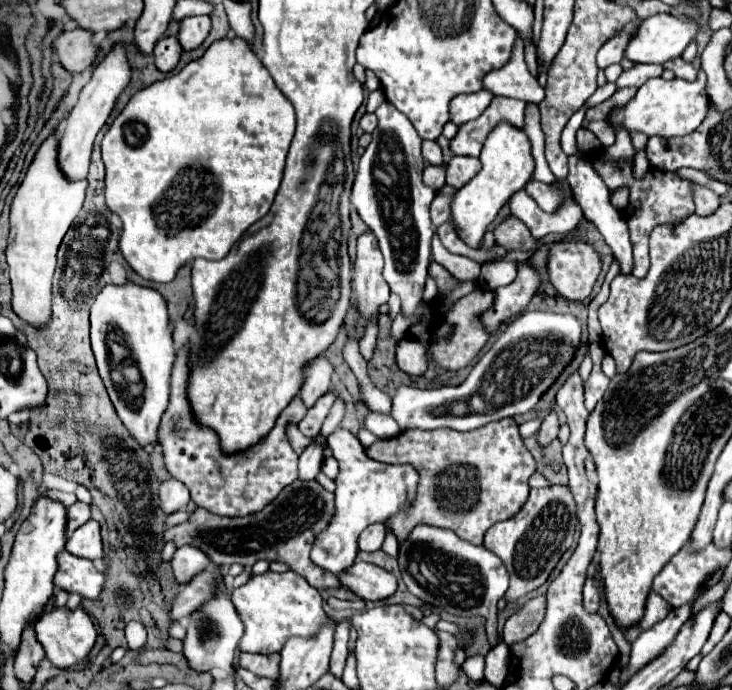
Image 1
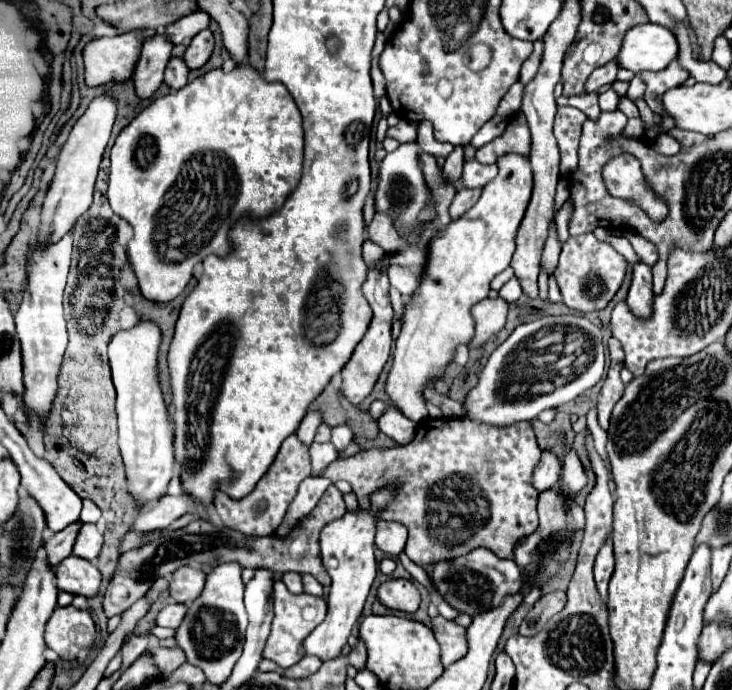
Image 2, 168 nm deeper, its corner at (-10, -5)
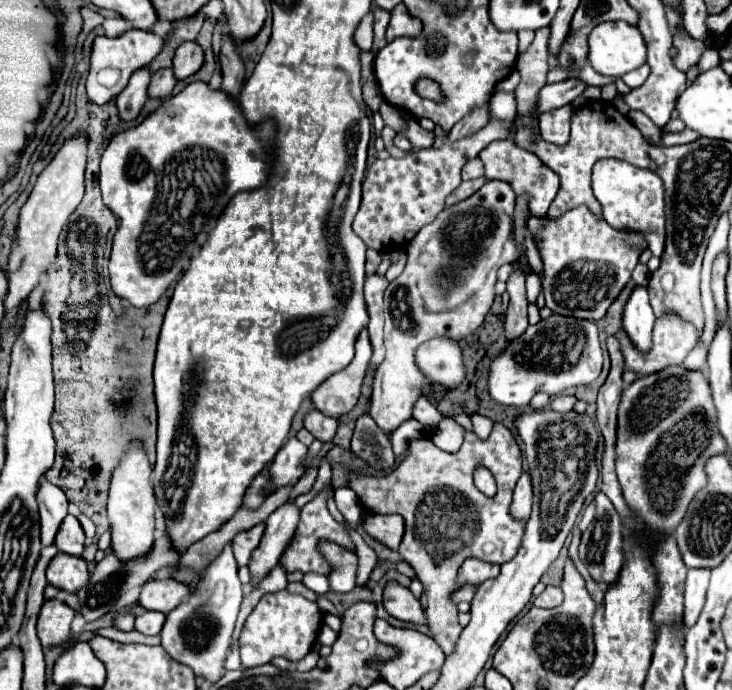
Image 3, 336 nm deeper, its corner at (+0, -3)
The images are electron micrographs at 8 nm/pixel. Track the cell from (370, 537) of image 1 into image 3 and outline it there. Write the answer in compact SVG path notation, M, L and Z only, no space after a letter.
M368 515L362 523L364 531L376 541L398 549L404 535L404 519L400 515Z

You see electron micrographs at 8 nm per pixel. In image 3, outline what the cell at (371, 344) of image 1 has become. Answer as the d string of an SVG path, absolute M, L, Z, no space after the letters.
M370 415L358 417L352 437L352 451L374 469L388 469L396 459L388 435L378 429Z

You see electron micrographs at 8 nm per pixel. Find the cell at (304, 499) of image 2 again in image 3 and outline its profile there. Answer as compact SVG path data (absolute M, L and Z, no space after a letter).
M284 503L278 507L266 521L266 531L260 541L260 547L254 551L250 561L250 573L252 573L252 585L256 587L280 561L280 555L284 553L284 547L288 539L294 535L298 527L300 511L292 503Z

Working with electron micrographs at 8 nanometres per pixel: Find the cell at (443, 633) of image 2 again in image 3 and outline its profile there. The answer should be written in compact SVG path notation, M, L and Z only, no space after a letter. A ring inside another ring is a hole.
M496 423L486 441L480 441L476 437L476 433L466 433L464 445L458 453L446 453L446 451L438 449L430 439L418 439L418 441L412 441L408 455L390 475L352 477L350 479L350 487L356 491L360 503L364 505L366 511L370 511L370 513L398 513L404 517L406 533L404 533L404 539L402 539L398 551L400 551L402 559L416 571L416 577L424 585L424 593L422 593L420 601L422 601L422 607L424 607L426 617L428 617L428 627L432 631L434 641L442 647L442 651L446 655L450 655L454 651L456 639L460 637L460 631L462 631L462 627L458 623L458 607L452 601L452 593L462 587L460 581L456 581L460 565L468 557L476 557L476 559L486 561L486 563L502 565L502 563L510 561L520 547L526 523L510 517L512 491L514 491L520 475L522 475L522 453L518 449L512 433L504 425ZM478 465L486 467L496 479L498 493L492 499L486 497L484 493L480 493L474 485L474 469Z

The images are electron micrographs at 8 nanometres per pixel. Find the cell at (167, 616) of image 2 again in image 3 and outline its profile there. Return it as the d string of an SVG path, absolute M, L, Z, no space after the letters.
M144 611L136 617L134 629L140 631L142 635L158 635L164 625L164 619L166 619L166 615L160 611Z

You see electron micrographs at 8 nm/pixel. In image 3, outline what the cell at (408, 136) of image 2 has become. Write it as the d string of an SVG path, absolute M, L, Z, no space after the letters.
M406 121L406 131L402 131L402 135L406 135L406 137L412 141L414 149L432 147L432 143L434 143L434 139L436 139L434 131L422 129L416 121Z

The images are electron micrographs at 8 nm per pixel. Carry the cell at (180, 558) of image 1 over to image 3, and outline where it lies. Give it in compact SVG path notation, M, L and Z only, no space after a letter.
M172 577L158 579L158 581L148 581L148 583L142 585L138 605L142 605L148 611L170 613L184 599L188 599L188 593L190 593L190 587L172 579Z

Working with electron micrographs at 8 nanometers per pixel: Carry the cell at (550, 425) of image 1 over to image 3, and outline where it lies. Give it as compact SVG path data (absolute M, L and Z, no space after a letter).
M522 473L522 477L518 479L518 485L514 489L514 499L512 499L512 505L510 505L510 513L512 513L512 517L516 517L520 521L528 521L530 507L532 507L530 475Z

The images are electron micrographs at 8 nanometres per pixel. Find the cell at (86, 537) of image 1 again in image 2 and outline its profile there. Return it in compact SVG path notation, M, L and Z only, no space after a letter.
M84 523L80 533L78 533L78 541L76 541L72 553L82 557L82 559L94 561L100 555L102 541L104 541L102 533L96 529L96 525L94 523Z

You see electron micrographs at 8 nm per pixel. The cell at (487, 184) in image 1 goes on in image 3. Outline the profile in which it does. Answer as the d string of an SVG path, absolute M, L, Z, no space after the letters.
M488 181L478 193L446 207L438 217L422 227L408 243L408 263L384 293L384 345L386 357L378 365L372 385L370 417L390 435L412 417L414 401L430 381L414 363L418 345L446 335L456 341L474 333L490 311L496 291L496 271L520 259L514 241L516 195L504 181Z

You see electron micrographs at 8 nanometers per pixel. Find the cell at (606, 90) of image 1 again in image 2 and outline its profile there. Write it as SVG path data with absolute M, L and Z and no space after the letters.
M626 95L620 97L620 101L618 101L618 109L620 109L626 117L638 117L638 107L636 107L634 101L630 101Z

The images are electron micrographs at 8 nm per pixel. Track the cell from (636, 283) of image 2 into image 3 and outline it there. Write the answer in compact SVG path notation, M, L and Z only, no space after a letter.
M636 287L624 309L624 331L634 347L642 353L648 353L648 349L652 349L654 321L656 317L648 303L648 291L644 287Z

